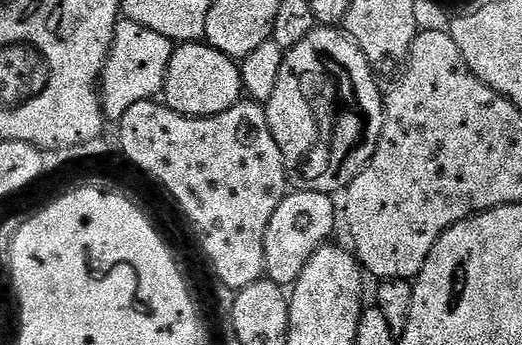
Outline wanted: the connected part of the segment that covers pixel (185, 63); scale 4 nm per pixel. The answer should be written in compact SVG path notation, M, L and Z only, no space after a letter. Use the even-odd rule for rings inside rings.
M203 40L174 47L161 93L162 101L170 110L190 118L208 118L233 108L243 97L243 81L236 59L217 52L217 48Z

